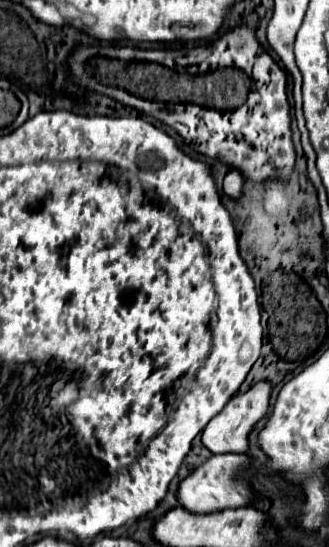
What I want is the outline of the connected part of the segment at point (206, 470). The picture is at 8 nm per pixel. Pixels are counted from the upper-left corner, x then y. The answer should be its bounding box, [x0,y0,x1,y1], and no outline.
[177,454,251,514]

